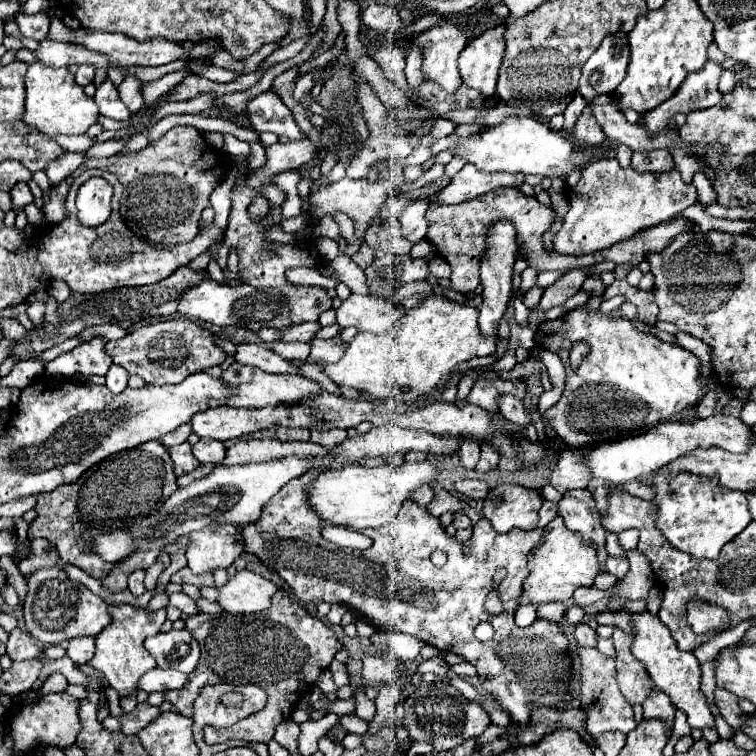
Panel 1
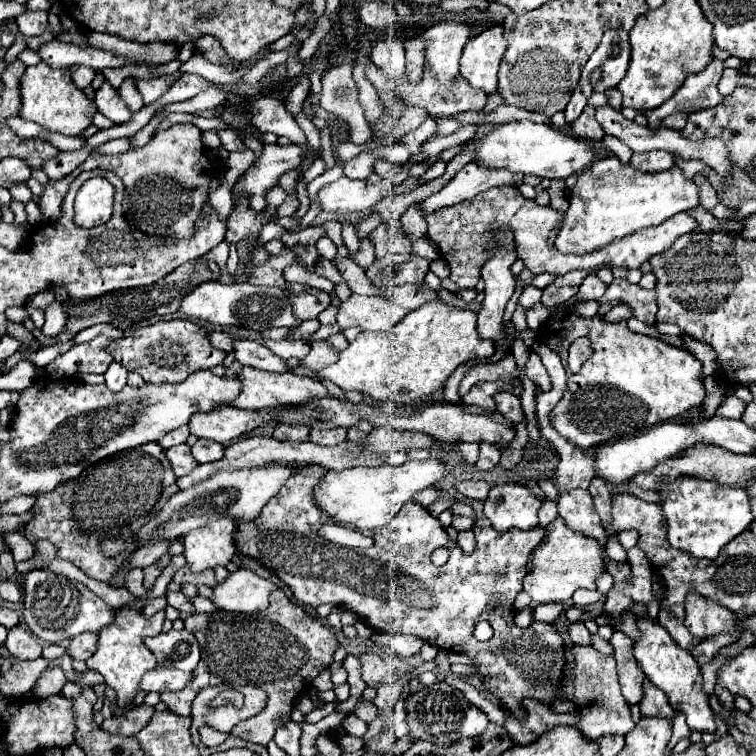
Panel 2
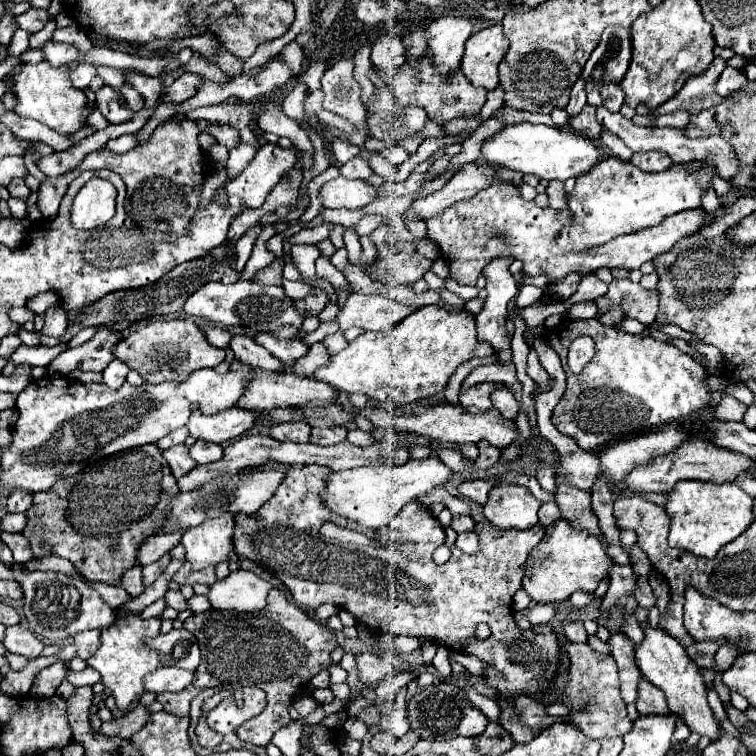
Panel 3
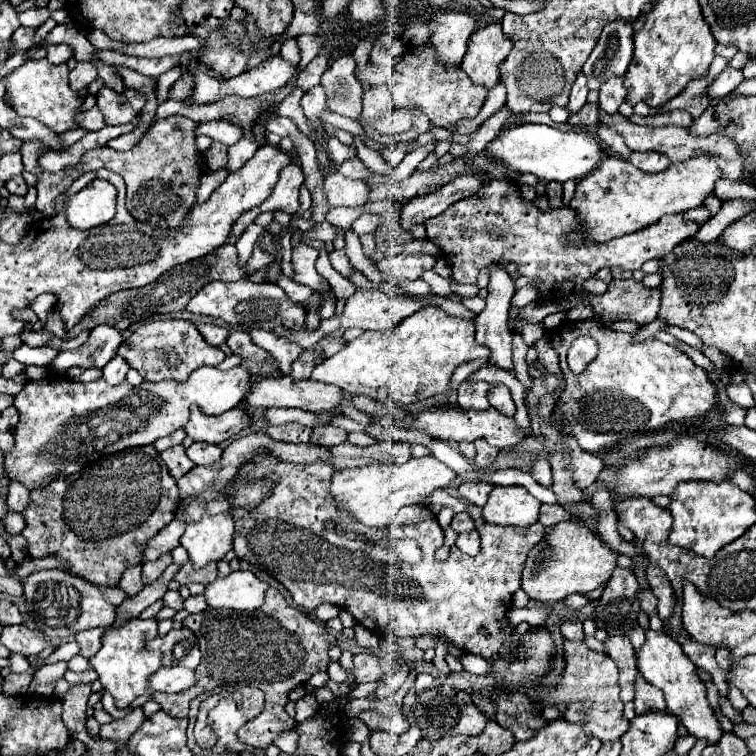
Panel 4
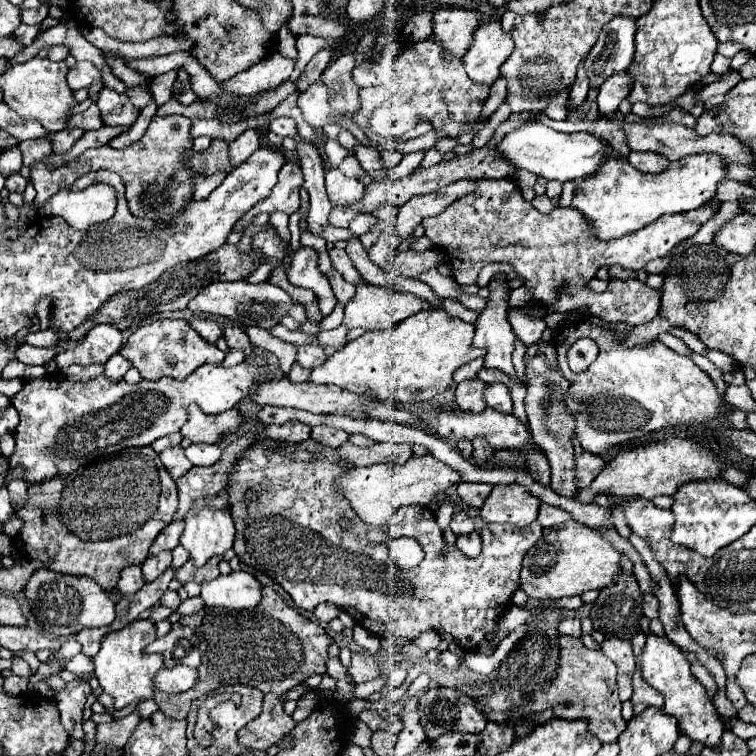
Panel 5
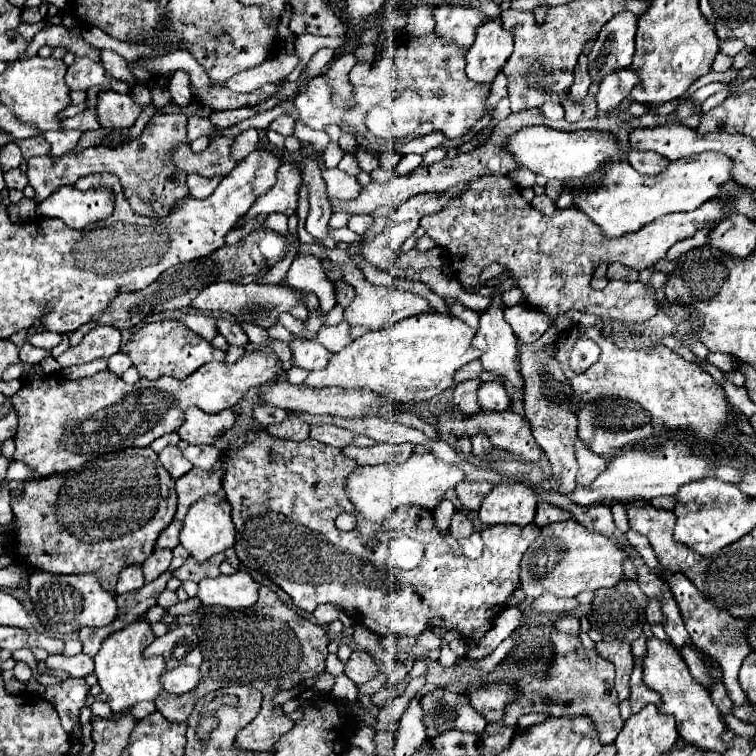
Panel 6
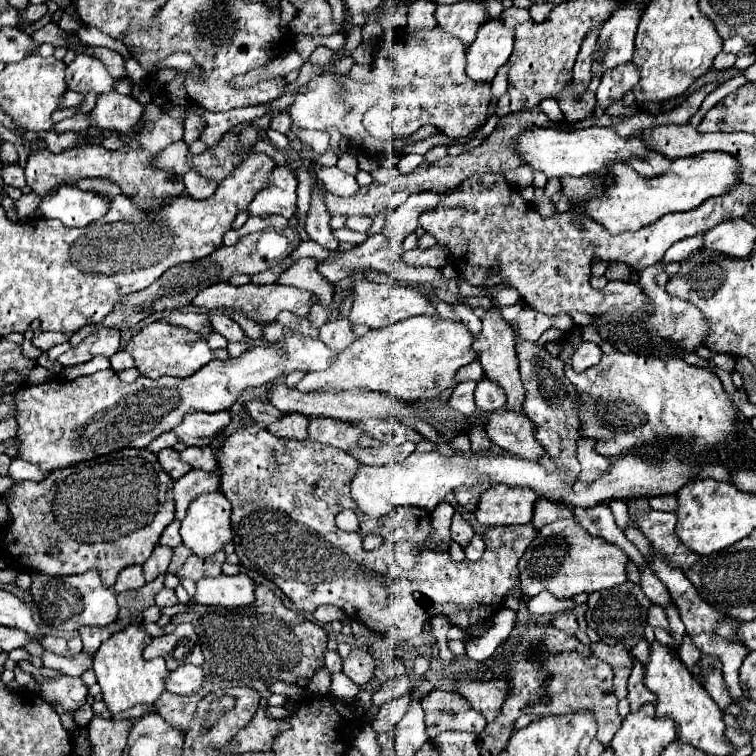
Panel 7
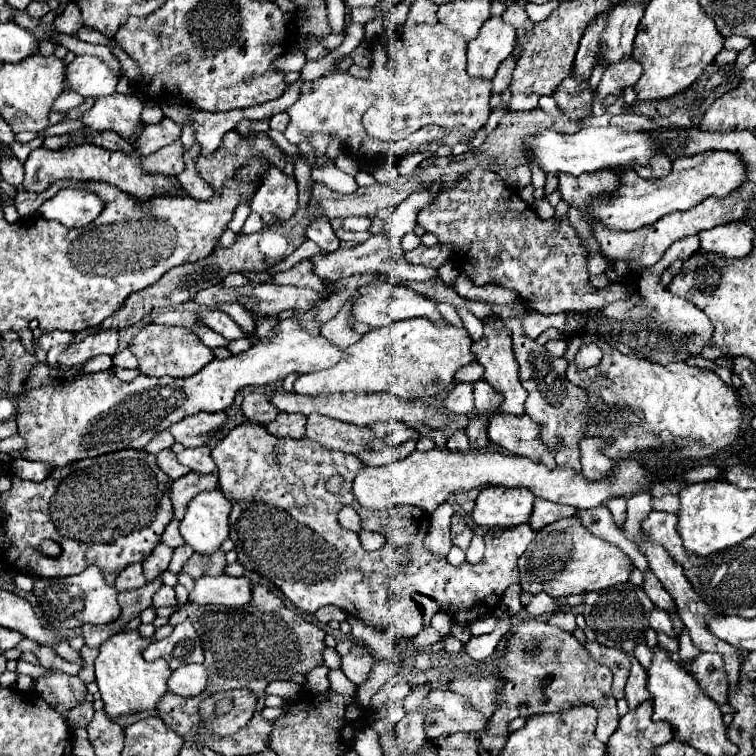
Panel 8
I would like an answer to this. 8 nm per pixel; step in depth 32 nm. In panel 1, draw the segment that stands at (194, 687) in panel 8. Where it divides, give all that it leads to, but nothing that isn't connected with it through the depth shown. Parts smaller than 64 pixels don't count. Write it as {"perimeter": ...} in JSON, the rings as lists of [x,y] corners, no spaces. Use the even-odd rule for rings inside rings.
{"perimeter":[[[154,668],[154,670],[148,670],[140,682],[138,682],[138,688],[144,690],[144,692],[164,692],[164,690],[176,690],[176,688],[182,688],[186,684],[188,676],[184,676],[182,672],[176,672],[172,668],[168,670],[162,670],[162,668]]]}

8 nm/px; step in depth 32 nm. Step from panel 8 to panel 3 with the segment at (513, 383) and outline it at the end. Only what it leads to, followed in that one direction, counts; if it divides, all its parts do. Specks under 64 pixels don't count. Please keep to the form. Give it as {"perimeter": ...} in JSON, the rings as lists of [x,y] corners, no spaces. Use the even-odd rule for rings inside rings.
{"perimeter":[[[496,256],[494,260],[490,260],[486,264],[486,268],[482,270],[484,278],[486,278],[486,300],[484,300],[484,308],[482,312],[476,316],[476,330],[478,330],[478,340],[484,340],[484,342],[490,342],[494,352],[498,354],[498,360],[500,362],[510,362],[512,358],[512,352],[510,352],[510,338],[508,338],[508,332],[506,332],[506,308],[508,308],[508,302],[510,298],[516,294],[518,286],[516,286],[516,280],[514,276],[510,274],[508,266],[512,264],[514,258],[510,256]]]}

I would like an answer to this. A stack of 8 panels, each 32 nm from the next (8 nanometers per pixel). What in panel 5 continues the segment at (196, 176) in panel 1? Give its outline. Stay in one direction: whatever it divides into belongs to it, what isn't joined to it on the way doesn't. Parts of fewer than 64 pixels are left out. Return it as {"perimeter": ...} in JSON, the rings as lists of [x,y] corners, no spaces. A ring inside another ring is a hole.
{"perimeter":[[[154,116],[144,138],[134,142],[126,150],[114,150],[110,146],[90,148],[80,156],[80,160],[72,164],[64,164],[58,170],[50,170],[42,162],[36,162],[32,166],[32,186],[38,192],[34,206],[38,210],[44,208],[44,204],[54,194],[58,194],[64,188],[70,188],[74,180],[78,180],[78,176],[82,174],[88,174],[92,170],[110,170],[122,176],[126,184],[128,206],[132,208],[130,212],[134,216],[148,218],[158,224],[172,224],[172,220],[176,220],[184,212],[184,206],[192,200],[192,194],[194,194],[192,180],[196,172],[188,170],[184,164],[184,154],[192,150],[190,126],[192,126],[192,120],[184,116],[164,116],[164,118]]]}

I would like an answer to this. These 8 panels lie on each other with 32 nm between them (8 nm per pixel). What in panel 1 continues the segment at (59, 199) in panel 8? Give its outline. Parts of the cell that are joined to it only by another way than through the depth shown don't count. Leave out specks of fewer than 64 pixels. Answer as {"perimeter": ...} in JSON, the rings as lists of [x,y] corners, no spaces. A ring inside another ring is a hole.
{"perimeter":[[[92,178],[84,182],[76,198],[78,220],[88,226],[104,224],[110,216],[110,198],[112,198],[112,186],[106,180]]]}

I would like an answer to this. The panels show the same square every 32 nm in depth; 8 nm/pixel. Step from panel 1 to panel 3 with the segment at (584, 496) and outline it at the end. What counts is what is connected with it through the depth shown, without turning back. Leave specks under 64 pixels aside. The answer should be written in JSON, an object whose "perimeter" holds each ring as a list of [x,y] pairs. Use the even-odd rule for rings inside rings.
{"perimeter":[[[564,479],[564,484],[556,480],[556,502],[560,506],[562,518],[578,530],[586,530],[592,536],[604,538],[598,526],[598,516],[592,510],[590,504],[590,493],[570,486]]]}

